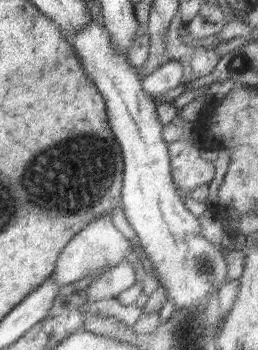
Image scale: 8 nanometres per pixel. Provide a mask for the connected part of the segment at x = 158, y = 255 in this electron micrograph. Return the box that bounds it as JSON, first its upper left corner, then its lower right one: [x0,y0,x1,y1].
[67,19,227,310]

